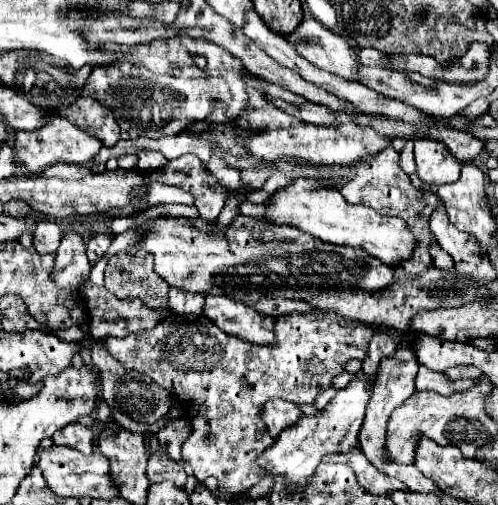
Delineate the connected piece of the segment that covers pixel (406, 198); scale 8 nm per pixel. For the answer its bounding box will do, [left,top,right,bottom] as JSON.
[337,146,439,274]

